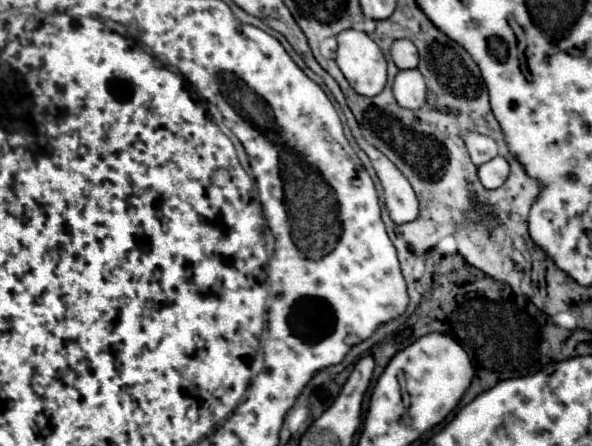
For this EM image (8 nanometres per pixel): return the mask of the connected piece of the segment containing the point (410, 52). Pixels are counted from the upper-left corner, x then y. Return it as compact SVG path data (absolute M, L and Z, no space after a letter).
M397 39L391 47L391 59L399 69L415 69L419 63L417 49L409 39Z

